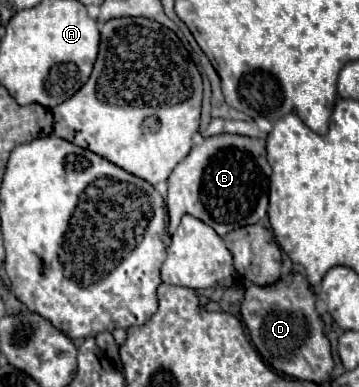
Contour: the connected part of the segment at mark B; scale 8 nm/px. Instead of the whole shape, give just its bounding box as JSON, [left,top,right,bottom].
[167,134,271,236]

